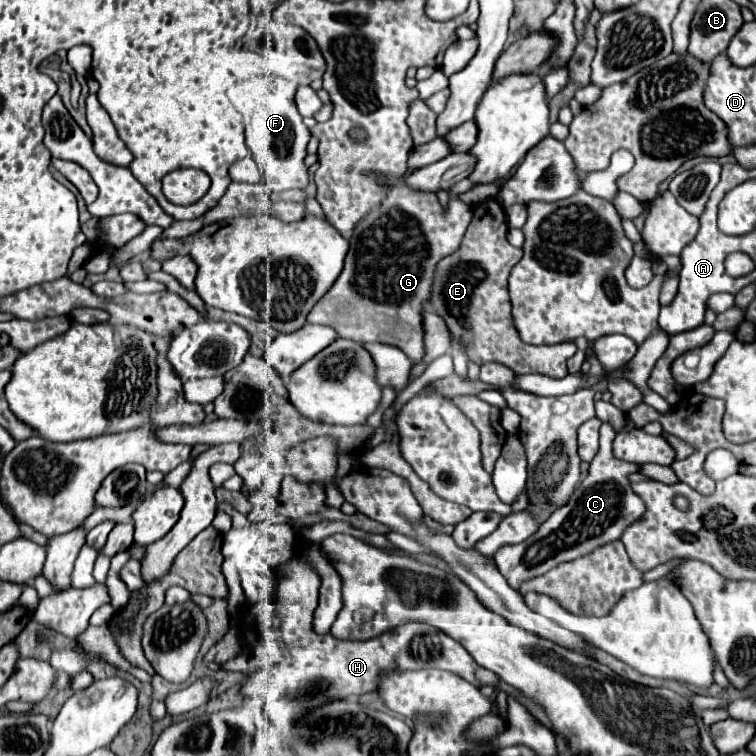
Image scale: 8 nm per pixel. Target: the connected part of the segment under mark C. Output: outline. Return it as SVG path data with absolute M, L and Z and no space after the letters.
M602 425L600 427L600 449L594 461L590 463L588 477L578 483L570 501L558 511L554 511L550 519L546 519L532 537L516 545L506 545L498 549L498 553L494 555L498 571L506 577L512 589L518 591L518 587L524 581L544 575L546 571L554 569L556 565L564 561L572 561L576 557L588 555L592 549L608 541L620 539L622 531L644 513L644 503L634 495L630 481L628 481L628 475L634 471L640 471L642 465L626 463L612 455L614 435L616 433L610 425Z

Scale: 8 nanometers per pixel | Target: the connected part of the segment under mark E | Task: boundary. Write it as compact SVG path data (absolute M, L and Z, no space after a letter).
M484 201L482 205L474 205L474 217L472 223L468 225L462 245L458 251L454 251L452 255L444 257L442 261L438 261L438 269L434 275L434 283L432 283L432 309L444 319L448 331L450 331L450 339L452 341L462 341L462 345L466 345L466 355L470 361L474 361L476 365L484 365L484 363L500 363L506 365L510 369L514 369L516 373L524 375L524 373L542 373L548 377L566 377L568 369L566 369L566 361L576 353L576 345L574 343L558 343L558 345L528 345L524 341L520 341L518 329L512 323L512 313L510 313L510 295L508 295L508 275L510 269L518 263L518 259L522 257L522 249L512 247L506 241L506 215L504 209L498 201Z

